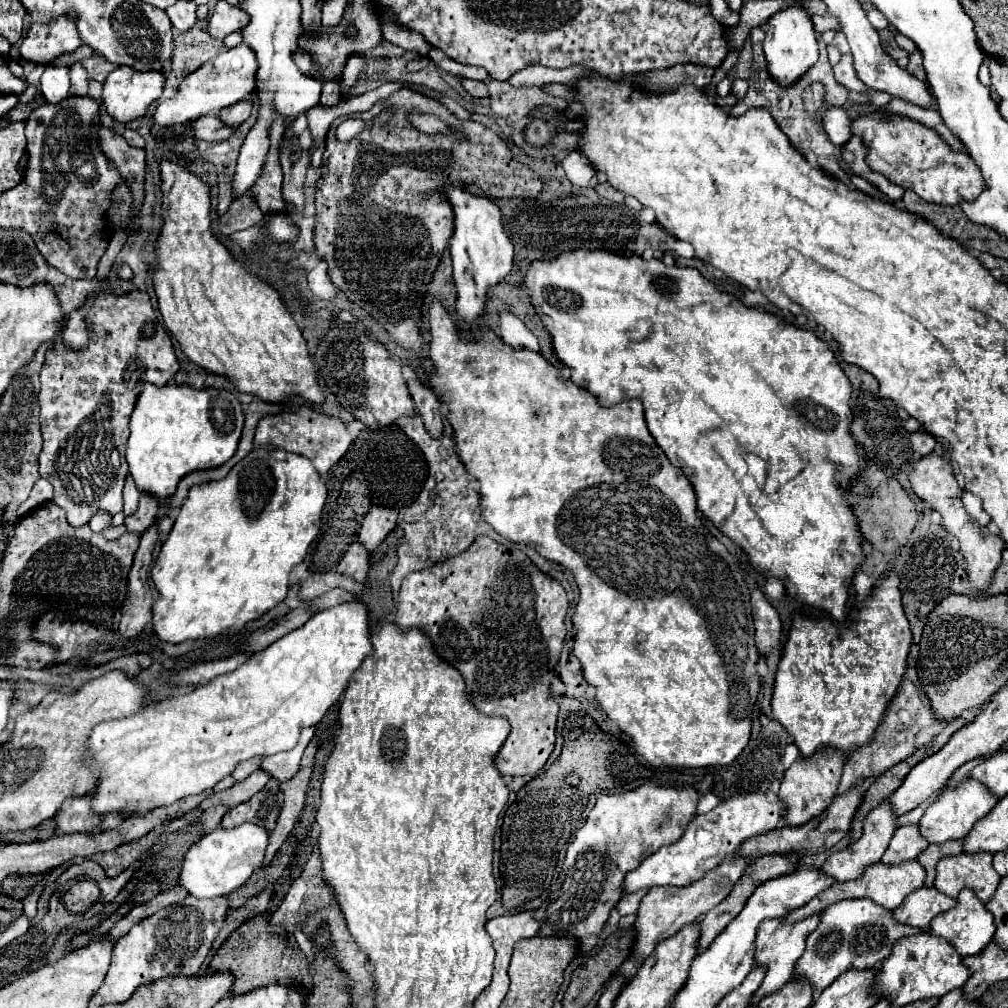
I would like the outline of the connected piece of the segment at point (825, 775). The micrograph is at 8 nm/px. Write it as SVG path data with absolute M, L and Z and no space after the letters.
M824 749L822 753L818 753L818 757L810 757L810 761L806 761L806 757L798 757L786 769L784 781L778 791L778 797L782 801L786 801L786 805L788 805L788 811L784 815L786 825L802 825L828 809L828 805L832 803L832 799L836 795L840 775L842 775L842 765L846 763L846 757L848 755L838 753L838 749Z

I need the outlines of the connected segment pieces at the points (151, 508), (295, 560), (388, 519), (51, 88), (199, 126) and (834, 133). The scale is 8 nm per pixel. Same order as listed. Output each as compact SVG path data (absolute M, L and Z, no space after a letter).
M142 493L136 513L126 517L124 525L130 533L144 533L150 525L154 525L156 515L158 515L158 501L154 501L154 497L150 497L150 495Z
M254 449L222 481L194 485L150 573L160 595L152 605L152 631L158 639L176 645L240 633L248 623L284 601L290 571L304 561L310 543L320 531L324 503L326 485L312 461L284 449Z
M372 507L360 527L358 543L362 543L368 553L374 553L378 545L386 539L386 535L396 527L396 509L386 507Z
M50 65L44 69L40 93L48 103L56 105L58 101L64 101L68 97L68 89L70 89L68 71L70 71L68 67L58 67L58 65Z
M206 115L192 123L192 131L196 139L202 141L224 141L234 135L238 127L228 127L224 121L220 121L218 115Z
M838 107L826 111L824 129L826 129L830 141L836 147L844 145L852 137L852 133L850 133L850 117L848 117L848 113L844 109L838 109Z

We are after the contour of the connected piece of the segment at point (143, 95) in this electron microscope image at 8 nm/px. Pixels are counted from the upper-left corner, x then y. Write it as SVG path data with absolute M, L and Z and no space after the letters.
M116 67L104 81L102 105L118 123L142 119L140 113L160 99L166 75L162 71L138 73L132 67Z

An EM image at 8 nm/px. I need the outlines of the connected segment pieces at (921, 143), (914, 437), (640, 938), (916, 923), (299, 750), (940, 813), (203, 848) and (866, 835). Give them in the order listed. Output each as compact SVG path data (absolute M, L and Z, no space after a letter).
M876 111L858 117L852 123L852 133L862 137L868 147L866 163L870 169L882 173L886 179L904 189L912 189L930 203L958 205L962 199L976 199L982 191L982 173L978 171L978 165L974 165L972 157L968 153L952 151L938 133L914 119Z
M916 431L910 435L910 441L912 441L912 449L918 453L918 455L928 455L934 451L934 445L936 445L936 439L926 433L926 431Z
M732 855L730 859L724 859L720 865L716 865L714 869L710 869L710 873L706 873L706 877L694 881L694 885L686 885L686 887L654 887L650 889L638 909L636 915L636 943L632 949L632 955L638 961L644 961L660 941L676 935L682 927L694 923L698 917L702 917L704 913L708 913L710 909L714 909L734 887L734 883L742 877L746 865L748 865L748 857L740 857L740 855Z
M922 887L922 889L916 889L910 897L906 897L906 901L898 909L894 909L892 915L896 921L904 925L928 931L930 921L938 913L944 913L954 905L956 905L956 899L940 893L936 887Z
M314 727L302 729L302 735L300 735L296 747L290 749L290 751L276 753L276 755L270 755L270 757L262 759L262 769L264 769L266 773L270 773L270 777L278 779L280 783L288 781L288 779L294 777L294 773L300 769L302 753L304 753L304 749L308 747L308 743L312 741L312 737L314 737Z
M972 777L960 781L956 787L946 787L938 799L926 809L924 817L920 819L920 833L930 841L930 843L942 843L948 839L962 839L970 833L974 823L988 815L994 805L998 803L998 797L986 789L986 785L980 785L980 781L974 781Z
M242 823L234 829L216 829L198 839L198 843L194 843L186 851L180 865L178 885L196 899L214 899L220 895L228 895L240 885L244 885L248 877L262 865L266 845L268 831L254 823Z
M886 799L882 805L878 805L878 807L866 817L862 837L860 837L858 841L850 843L846 849L832 853L832 855L826 859L826 863L822 865L822 871L824 871L826 875L830 875L832 879L836 879L836 881L852 881L852 879L858 879L858 877L864 873L864 867L866 867L866 865L878 863L878 861L882 859L882 855L884 855L884 851L886 851L886 847L888 847L888 843L890 843L890 839L892 839L892 835L894 835L894 831L896 831L896 819L898 819L898 817L894 815L894 811L892 811L892 807L890 807L890 801Z

